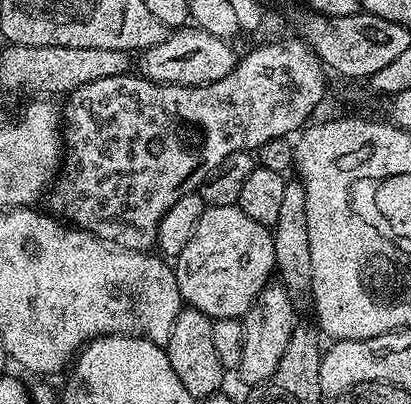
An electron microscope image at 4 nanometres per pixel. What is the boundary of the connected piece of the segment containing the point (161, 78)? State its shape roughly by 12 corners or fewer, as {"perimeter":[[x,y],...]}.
{"perimeter":[[194,26],[143,49],[138,75],[155,84],[212,84],[237,52]]}

